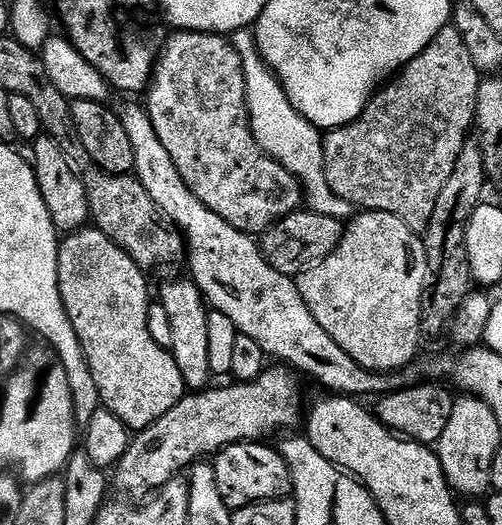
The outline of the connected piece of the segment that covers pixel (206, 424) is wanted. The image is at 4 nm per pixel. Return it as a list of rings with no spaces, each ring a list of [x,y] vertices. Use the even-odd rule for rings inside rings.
[[[269,366],[259,379],[246,384],[229,382],[226,388],[210,386],[186,394],[159,422],[140,429],[130,439],[128,450],[115,465],[116,491],[118,488],[129,496],[148,497],[149,488],[160,490],[194,462],[204,461],[227,446],[264,441],[265,435],[276,428],[296,429],[293,427],[303,420],[301,388],[296,378],[288,367]]]

